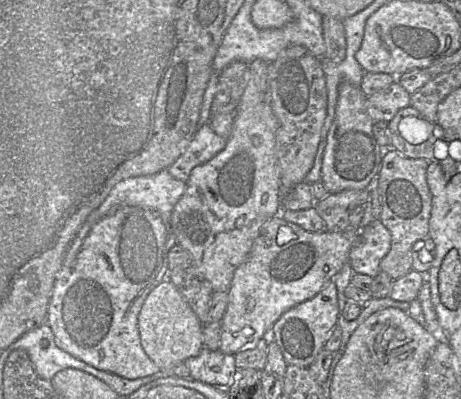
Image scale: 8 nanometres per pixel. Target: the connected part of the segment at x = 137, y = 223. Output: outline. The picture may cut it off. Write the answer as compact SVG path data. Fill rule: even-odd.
M163 170L149 176L131 177L114 185L101 205L89 214L87 222L82 227L80 236L75 241L69 253L66 253L62 268L56 275L48 304L46 324L52 329L55 343L61 350L98 370L106 371L129 380L143 378L161 371L148 357L141 345L138 315L148 294L168 276L167 256L169 251L166 251L166 243L170 233L170 217L175 204L185 193L185 190L186 183L171 176L168 170ZM110 208L113 208L114 212L107 216Z

